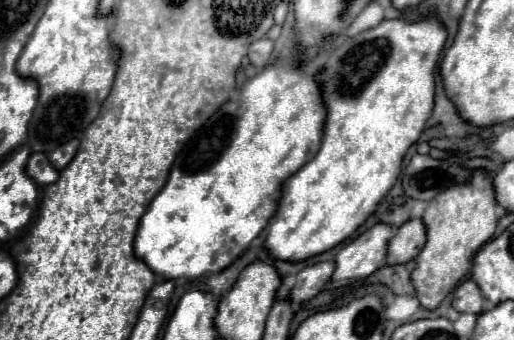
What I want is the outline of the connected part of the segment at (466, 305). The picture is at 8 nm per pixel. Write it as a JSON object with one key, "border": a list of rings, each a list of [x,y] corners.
{"border":[[[472,279],[462,281],[458,285],[458,289],[452,295],[452,307],[460,313],[474,313],[474,315],[482,313],[484,299],[482,299],[482,293],[480,293],[478,285]]]}

